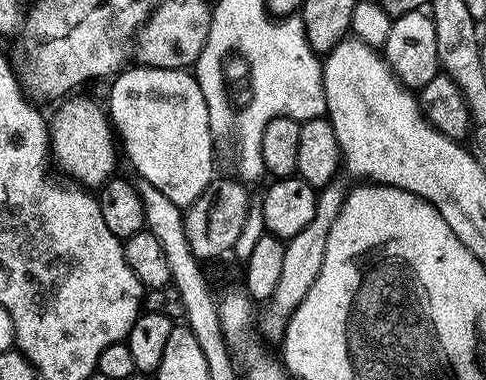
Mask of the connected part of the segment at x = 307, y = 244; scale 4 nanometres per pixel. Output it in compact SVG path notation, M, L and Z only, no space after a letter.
M336 180L319 190L315 219L311 219L311 223L307 223L307 227L303 227L303 231L299 231L299 235L285 241L283 272L279 274L279 283L275 286L273 296L262 308L266 309L262 313L260 310L259 313L259 329L261 327L262 331L273 341L280 342L284 338L290 315L295 311L295 307L299 307L299 303L303 301L307 291L311 291L311 283L315 283L315 279L323 267L323 255L327 255L325 240L329 238L333 220L337 218L341 205L345 202L347 189L341 184L340 180Z

